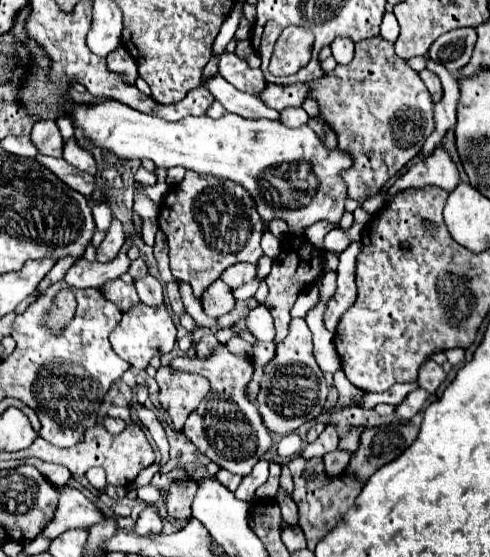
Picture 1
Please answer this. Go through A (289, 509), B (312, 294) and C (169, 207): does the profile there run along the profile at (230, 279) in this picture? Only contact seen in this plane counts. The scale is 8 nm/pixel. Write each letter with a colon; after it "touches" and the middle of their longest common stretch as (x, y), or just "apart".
A: apart
B: apart
C: touches (237, 263)

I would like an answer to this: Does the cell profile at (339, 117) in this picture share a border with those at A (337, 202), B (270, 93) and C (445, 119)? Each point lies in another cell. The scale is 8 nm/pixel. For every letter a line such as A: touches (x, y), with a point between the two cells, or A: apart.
A: touches (345, 168)
B: touches (307, 88)
C: touches (433, 129)

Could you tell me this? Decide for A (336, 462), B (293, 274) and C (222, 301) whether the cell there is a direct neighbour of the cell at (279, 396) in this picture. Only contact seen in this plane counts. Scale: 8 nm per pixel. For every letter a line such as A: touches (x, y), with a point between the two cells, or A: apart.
A: apart
B: touches (286, 334)
C: apart

